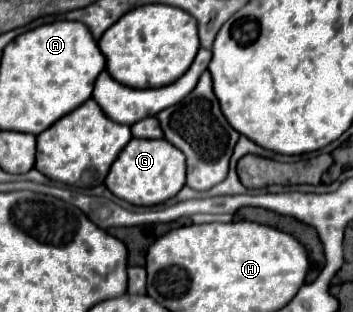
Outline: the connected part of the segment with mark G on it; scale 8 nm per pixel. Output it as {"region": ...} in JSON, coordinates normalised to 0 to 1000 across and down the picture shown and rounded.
{"region":[[[374,446],[357,478],[317,522],[312,554],[300,567],[300,599],[340,638],[374,657],[453,657],[493,631],[527,587],[527,522],[521,490],[499,478],[470,446]]]}

